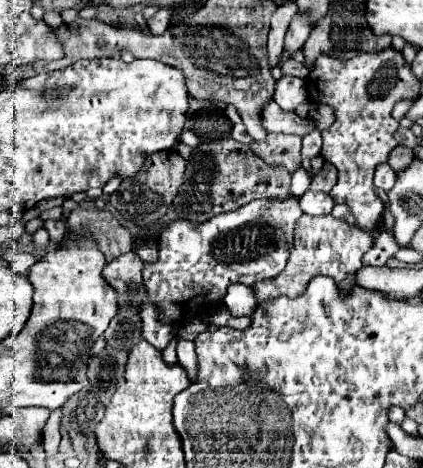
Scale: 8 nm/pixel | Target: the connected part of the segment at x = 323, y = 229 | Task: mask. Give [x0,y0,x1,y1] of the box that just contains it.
[254,215,374,301]

